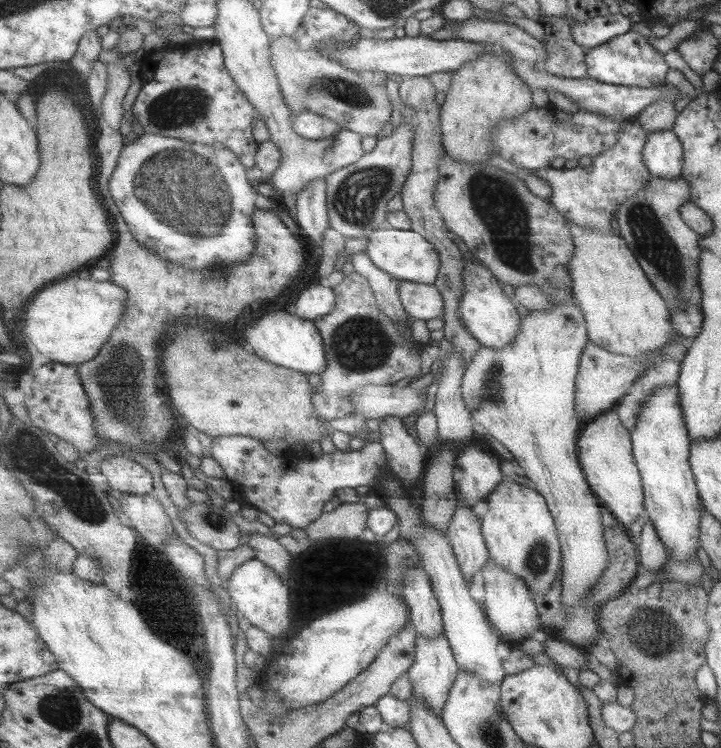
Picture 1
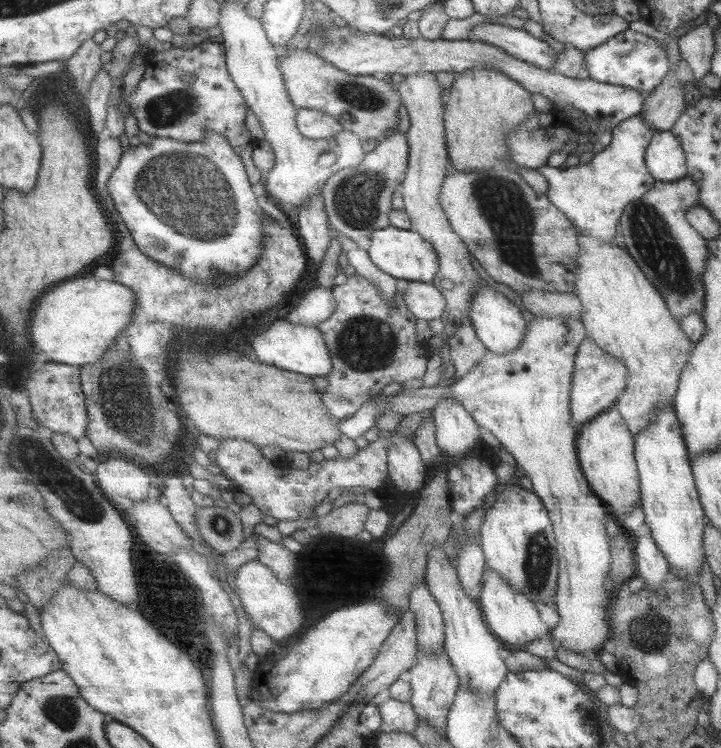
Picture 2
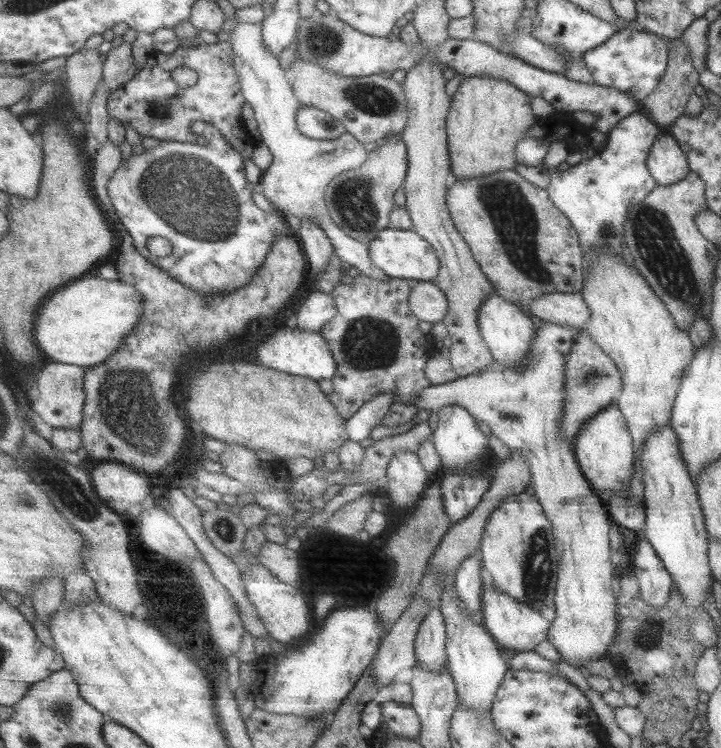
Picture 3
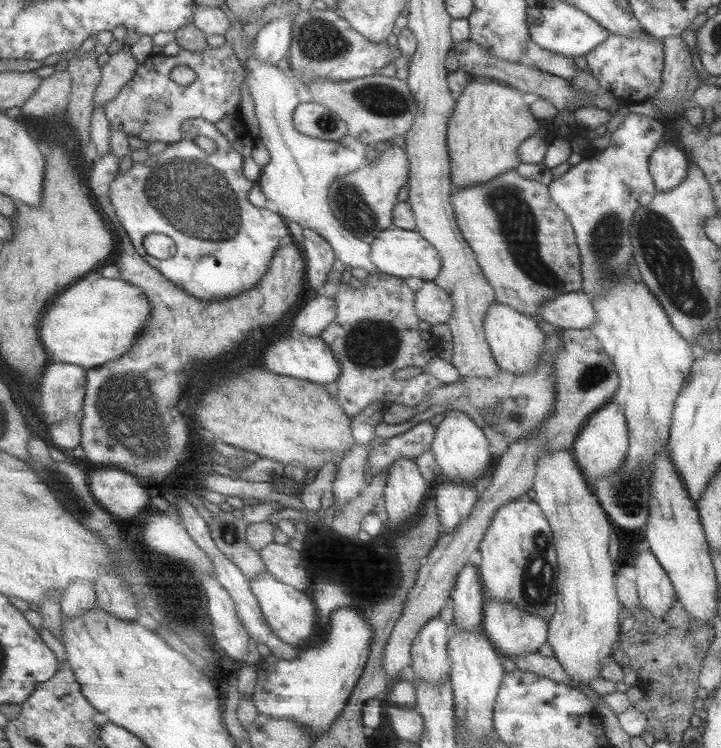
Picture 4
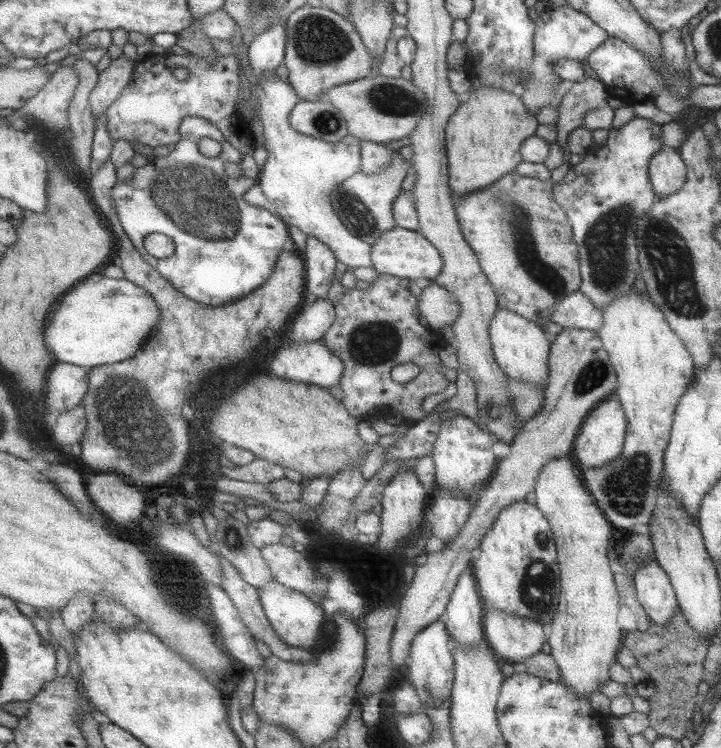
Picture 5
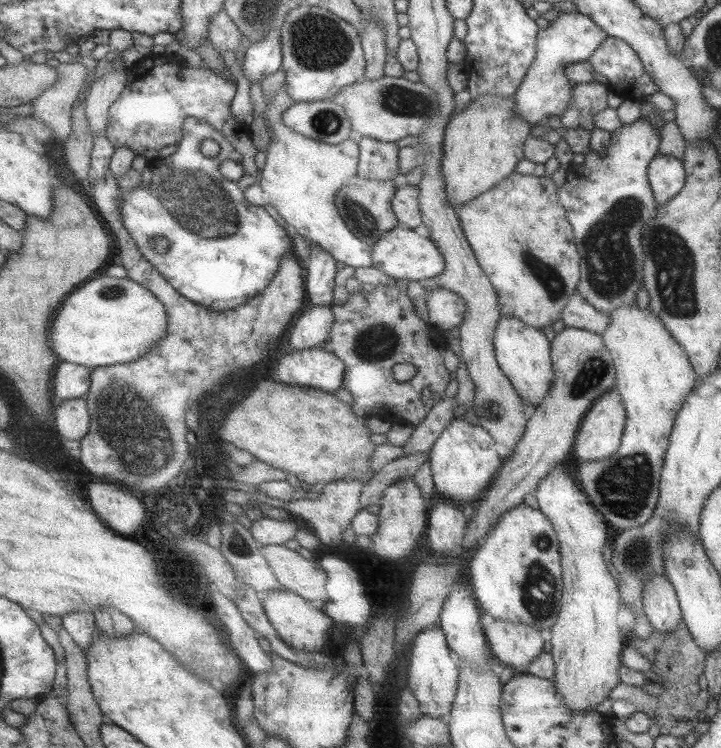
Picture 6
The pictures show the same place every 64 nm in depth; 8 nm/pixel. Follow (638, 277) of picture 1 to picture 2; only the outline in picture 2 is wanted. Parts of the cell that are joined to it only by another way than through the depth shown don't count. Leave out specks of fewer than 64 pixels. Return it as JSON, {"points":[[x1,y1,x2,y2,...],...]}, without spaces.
{"points":[[577,234,577,244,579,244,579,254,575,261,577,281,574,293,583,306,581,321,586,337,610,357,623,362,626,367,627,383,624,393,616,399,613,406,623,418,627,430,637,436,654,416,654,410,664,408,666,402,675,395,679,376,688,360,692,344,686,334,680,330,678,322,673,319,673,315,664,303,664,298,659,295,653,284,649,283,627,251,620,248,613,239,605,241,584,234]]}

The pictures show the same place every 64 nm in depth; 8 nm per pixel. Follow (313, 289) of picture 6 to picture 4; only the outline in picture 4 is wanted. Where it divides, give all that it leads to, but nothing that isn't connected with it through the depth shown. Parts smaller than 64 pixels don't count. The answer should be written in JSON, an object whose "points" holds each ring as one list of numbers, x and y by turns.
{"points":[[311,228,304,229,304,255,309,263,309,285,318,293,322,293,323,285,335,264,336,252,331,243,321,233]]}

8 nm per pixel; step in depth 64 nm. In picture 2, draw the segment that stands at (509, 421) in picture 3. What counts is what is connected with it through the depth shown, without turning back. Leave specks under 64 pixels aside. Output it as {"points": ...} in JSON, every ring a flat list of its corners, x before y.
{"points":[[535,317,528,323,527,328,524,331,525,336,521,338,520,344,508,354,502,356,495,352,489,351,484,357,484,360,480,361,480,364,473,368,473,371,469,372,465,377,459,378,459,381,451,388,447,384,444,387,431,386,431,387,419,387,407,388,402,387,400,392,390,398,382,398,384,402,380,402,378,406,385,412,395,412,401,414,403,417,410,416,411,414,420,413,427,410,435,410,438,404,446,398,456,398,459,400,468,412,472,413,473,418,478,422,481,427,488,429,501,443,501,445,511,454,514,458,518,468,522,471,523,476,529,479,531,482,531,490,533,493,540,497,541,503,544,504,547,509,549,520,552,521,552,530,555,532,556,537,556,553,560,556,560,580,556,583,556,592,553,596,553,601,556,604,556,610,559,615,559,621,550,629,549,635,552,638,552,642,556,643,565,649,574,652,587,655,589,653,599,652,599,649,603,647,603,641,609,638,609,622,606,619,606,611,608,610,609,603,613,599,612,592,606,587,607,571,610,567,611,555,609,550,608,533,605,532,605,515,609,514,607,507,602,500,597,497,591,490,590,486,585,481,583,474,578,464,577,451,575,450,575,438,579,431,579,426,573,426,571,423,572,412,570,412,570,392,572,391,572,377,574,359,577,353,577,348,582,344,582,341,586,338,586,331,584,330,583,323,575,317]]}

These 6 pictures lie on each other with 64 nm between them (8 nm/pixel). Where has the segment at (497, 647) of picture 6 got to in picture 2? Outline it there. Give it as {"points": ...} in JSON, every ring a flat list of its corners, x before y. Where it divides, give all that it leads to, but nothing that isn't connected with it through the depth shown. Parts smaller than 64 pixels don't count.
{"points":[[486,569,487,577,483,582,483,590,479,597,481,608,484,610,484,617,489,623,491,630,509,650,526,646,527,643,545,636,550,632,547,624,540,619,540,613,536,610,535,602,529,600,529,597,517,593,507,579,503,579,501,573,491,569]]}

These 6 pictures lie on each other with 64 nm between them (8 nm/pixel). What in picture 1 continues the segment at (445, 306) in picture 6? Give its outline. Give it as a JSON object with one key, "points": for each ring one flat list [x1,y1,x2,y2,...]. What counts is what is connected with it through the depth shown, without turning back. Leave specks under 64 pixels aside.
{"points":[[400,281,400,297,406,311,419,320,433,320,444,314,446,302,433,284]]}

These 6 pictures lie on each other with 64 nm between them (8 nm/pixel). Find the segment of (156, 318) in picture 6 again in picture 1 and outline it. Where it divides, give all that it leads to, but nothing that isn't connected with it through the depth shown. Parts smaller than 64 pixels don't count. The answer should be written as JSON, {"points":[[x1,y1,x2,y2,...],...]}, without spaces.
{"points":[[73,274,71,278,55,281,27,305,21,320,22,335,27,338,24,343,33,345,55,363,79,366,90,362,108,344,119,325,127,297,127,290,112,280,99,281,92,277,86,280]]}

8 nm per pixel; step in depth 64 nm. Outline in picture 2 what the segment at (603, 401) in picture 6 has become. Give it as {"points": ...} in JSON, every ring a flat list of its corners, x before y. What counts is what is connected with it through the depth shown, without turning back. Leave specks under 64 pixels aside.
{"points":[[612,406,579,427,575,438,578,464,585,481,616,518,629,514,640,502,640,479,633,456,633,435]]}

